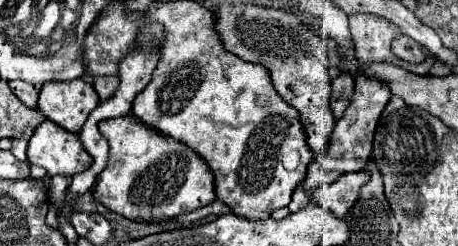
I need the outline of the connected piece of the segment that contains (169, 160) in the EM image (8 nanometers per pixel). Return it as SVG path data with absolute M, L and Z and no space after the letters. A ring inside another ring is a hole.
M133 114L115 118L115 120L103 120L99 122L99 130L109 142L109 162L105 170L97 176L97 182L93 186L93 196L105 208L135 222L153 222L153 220L175 218L179 214L193 212L201 206L211 204L217 198L215 186L213 186L213 174L209 166L189 146L173 138L165 138L157 130L141 124Z

